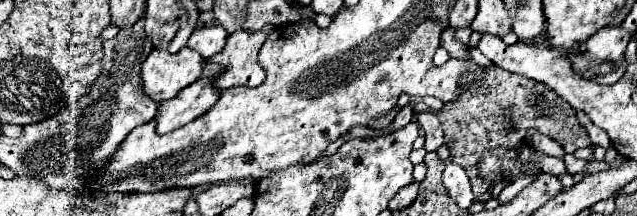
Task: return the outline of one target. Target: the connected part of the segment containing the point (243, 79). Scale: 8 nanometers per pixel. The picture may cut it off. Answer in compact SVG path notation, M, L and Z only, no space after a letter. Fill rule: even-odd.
M263 26L255 34L237 30L229 34L225 48L213 58L205 60L207 64L221 64L223 72L213 78L213 88L223 92L231 86L259 86L265 80L265 70L257 64L257 52L267 40L267 34L273 26Z

